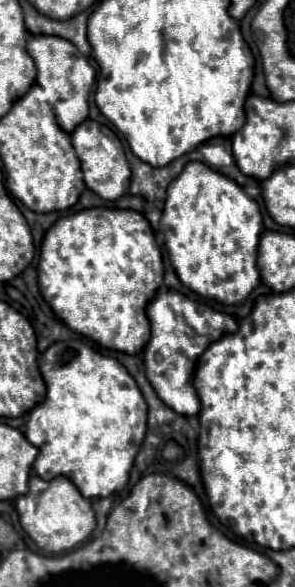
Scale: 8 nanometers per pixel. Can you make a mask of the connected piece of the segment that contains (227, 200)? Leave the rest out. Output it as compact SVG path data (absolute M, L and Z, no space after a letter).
M191 161L185 165L181 175L167 187L165 209L161 217L161 233L165 237L165 249L179 281L193 293L215 299L223 305L243 305L249 293L259 285L257 271L257 245L263 231L259 205L251 199L233 179L207 167L205 163Z

